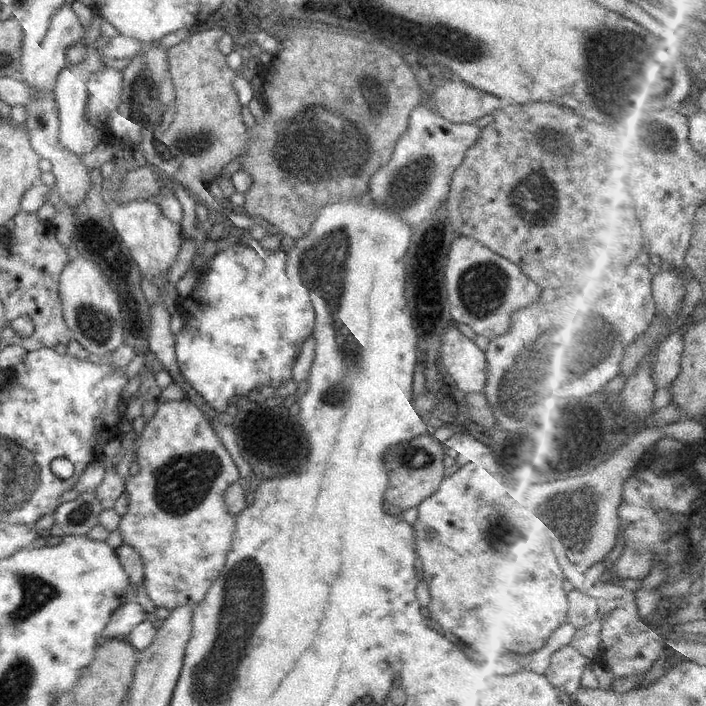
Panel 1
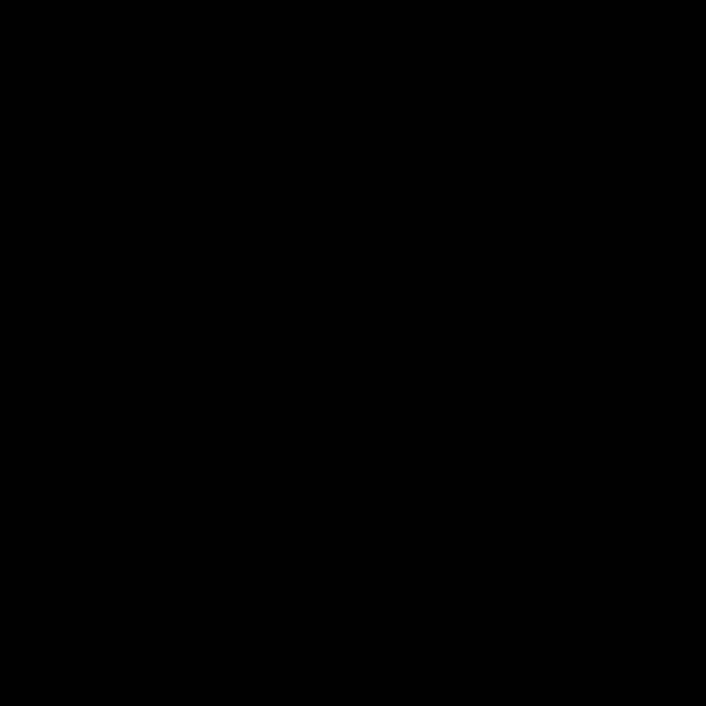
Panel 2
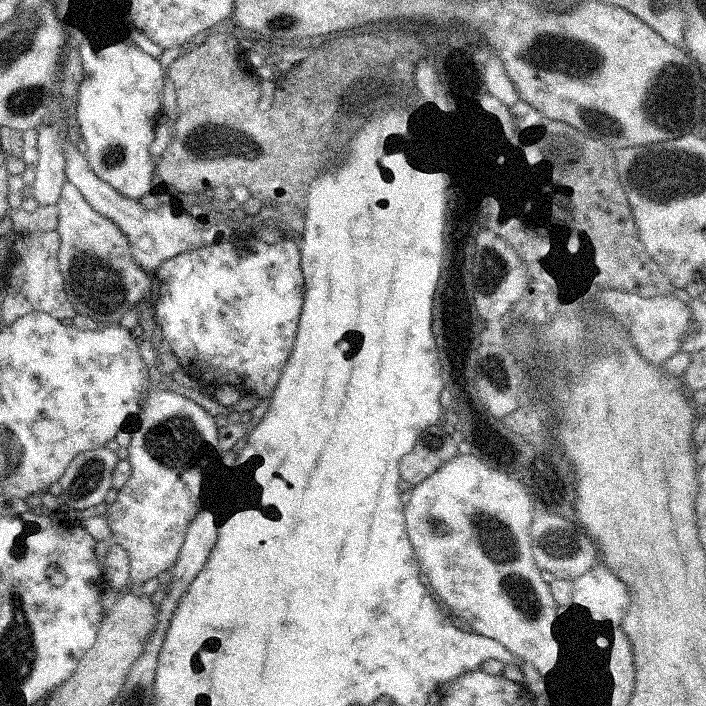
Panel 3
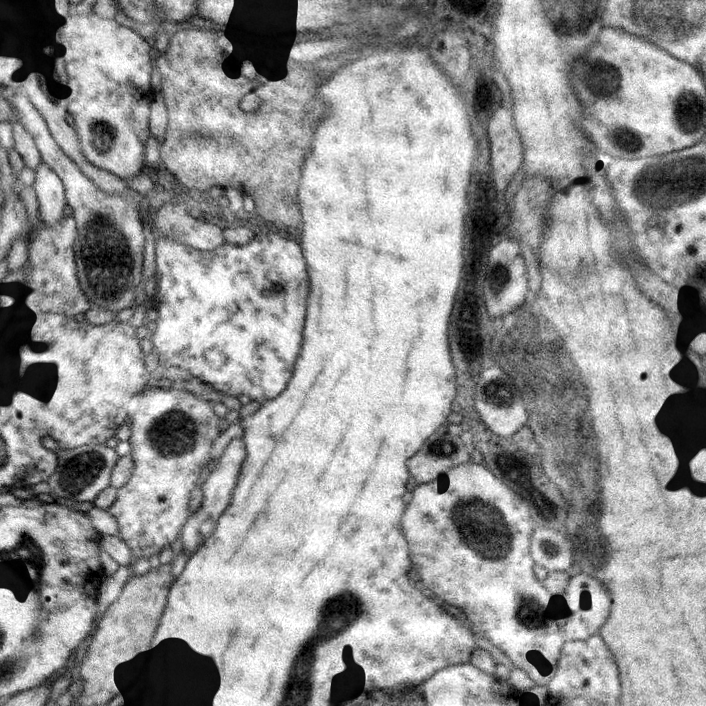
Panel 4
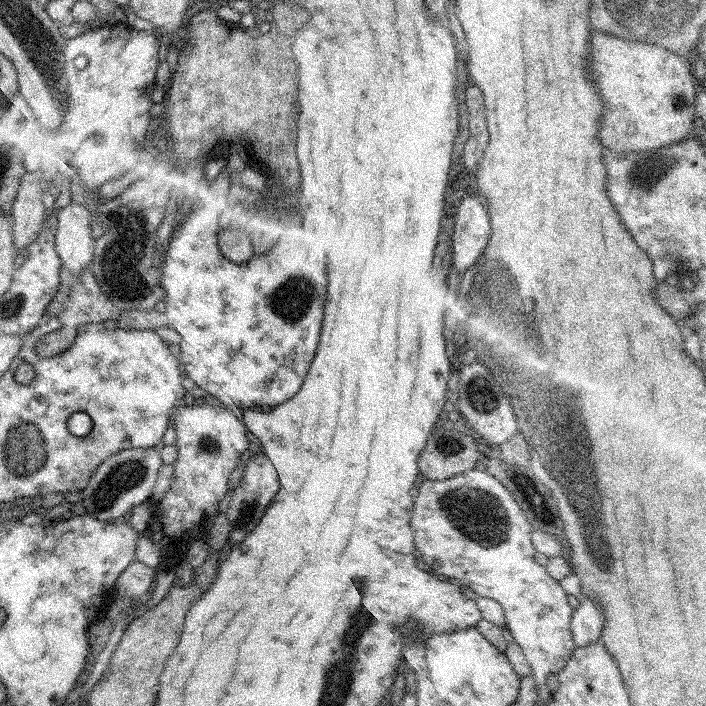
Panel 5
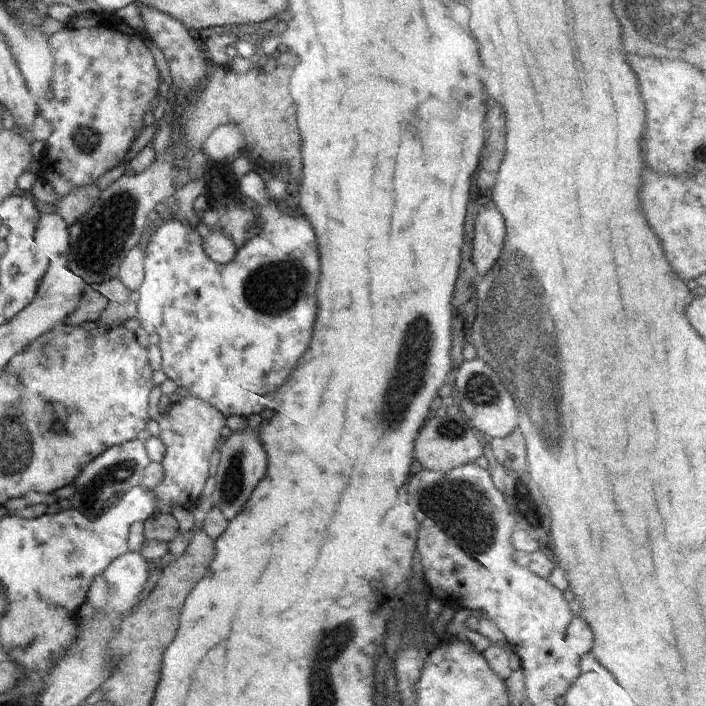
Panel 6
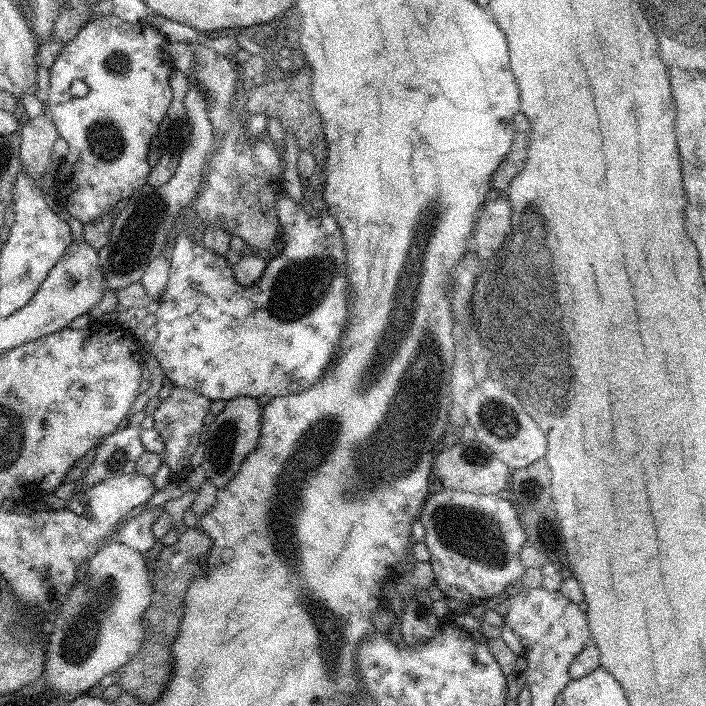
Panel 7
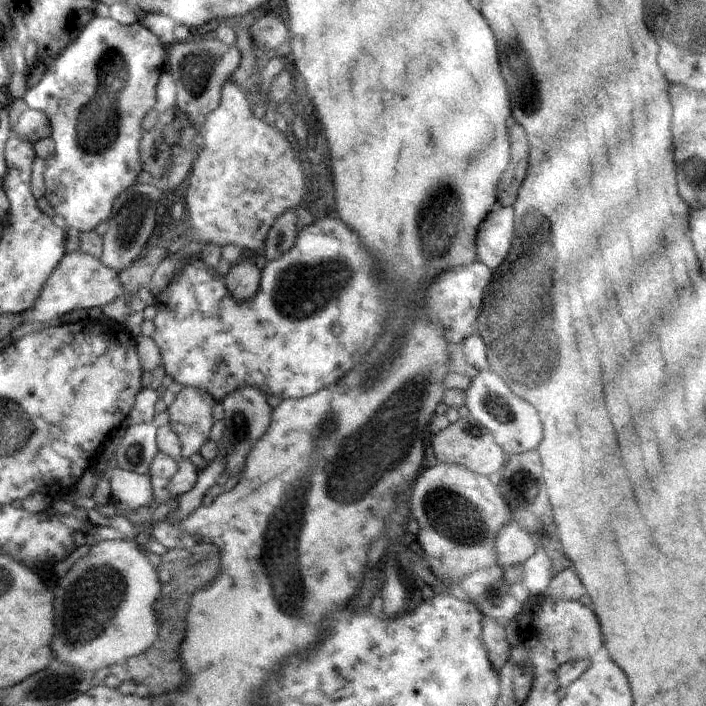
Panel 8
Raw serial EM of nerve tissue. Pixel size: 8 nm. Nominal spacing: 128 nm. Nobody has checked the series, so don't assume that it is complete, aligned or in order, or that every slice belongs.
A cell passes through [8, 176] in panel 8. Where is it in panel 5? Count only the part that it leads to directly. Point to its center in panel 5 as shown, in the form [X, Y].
[36, 281]

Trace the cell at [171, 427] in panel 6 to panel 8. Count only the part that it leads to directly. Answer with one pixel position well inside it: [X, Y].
[191, 414]

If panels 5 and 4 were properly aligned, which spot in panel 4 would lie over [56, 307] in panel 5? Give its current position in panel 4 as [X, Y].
[38, 299]

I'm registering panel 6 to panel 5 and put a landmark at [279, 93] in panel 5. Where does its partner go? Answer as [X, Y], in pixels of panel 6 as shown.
[278, 127]

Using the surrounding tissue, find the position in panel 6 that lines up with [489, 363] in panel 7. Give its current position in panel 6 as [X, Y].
[479, 349]

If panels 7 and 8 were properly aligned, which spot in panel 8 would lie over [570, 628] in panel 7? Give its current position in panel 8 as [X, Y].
[568, 622]

